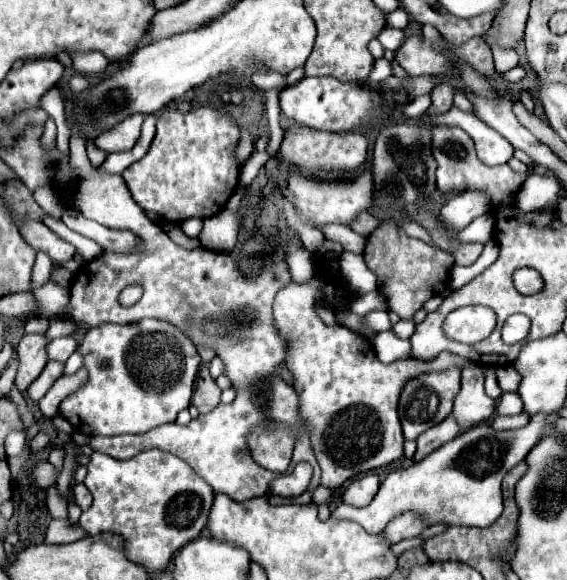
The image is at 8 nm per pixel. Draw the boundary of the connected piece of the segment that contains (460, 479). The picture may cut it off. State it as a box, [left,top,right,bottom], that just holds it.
[332,414,550,534]

